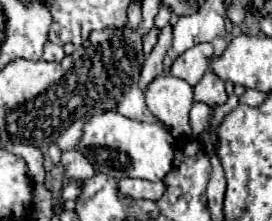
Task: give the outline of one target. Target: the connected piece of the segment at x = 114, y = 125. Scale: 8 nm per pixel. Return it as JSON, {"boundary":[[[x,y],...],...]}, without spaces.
{"boundary":[[[116,111],[94,113],[82,129],[82,137],[76,145],[88,161],[92,161],[94,169],[114,179],[138,177],[148,181],[162,181],[166,173],[172,169],[174,157],[174,137],[162,125],[150,125],[132,121]]]}

